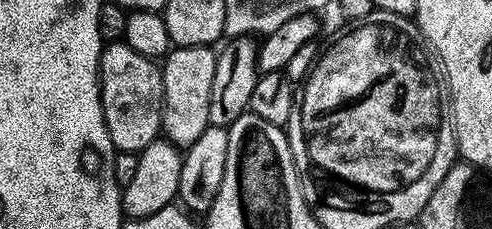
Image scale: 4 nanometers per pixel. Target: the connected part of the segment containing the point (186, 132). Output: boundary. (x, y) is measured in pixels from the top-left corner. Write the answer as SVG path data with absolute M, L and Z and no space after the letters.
M174 47L163 61L163 86L165 87L164 135L169 143L182 150L189 149L211 127L212 86L218 53L212 47Z

